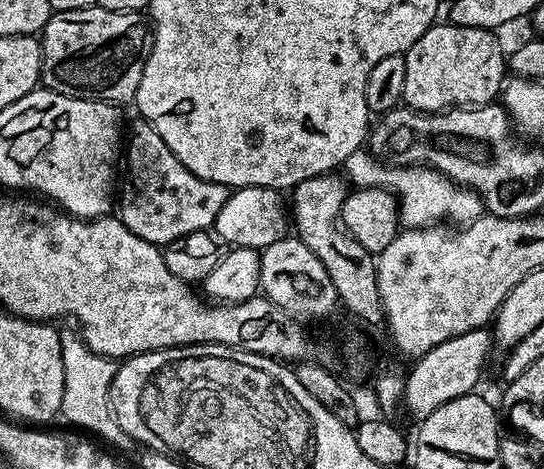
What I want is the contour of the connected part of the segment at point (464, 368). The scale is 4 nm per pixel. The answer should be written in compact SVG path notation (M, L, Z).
M479 329L460 333L460 337L452 337L432 349L428 353L417 356L413 360L414 368L405 372L406 384L402 394L401 406L406 407L414 421L426 419L440 405L448 405L448 401L456 401L456 397L464 397L475 390L478 378L486 367L486 358L492 348L492 335L489 330Z

